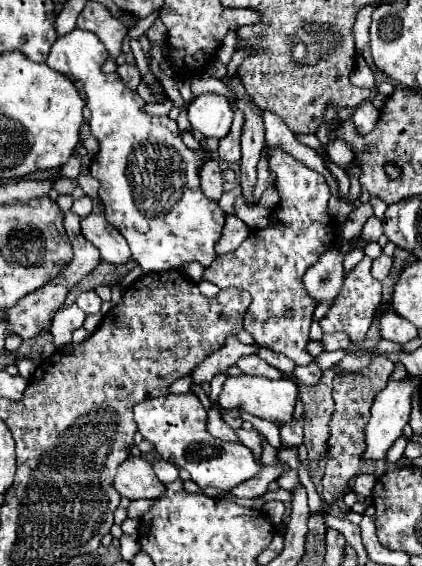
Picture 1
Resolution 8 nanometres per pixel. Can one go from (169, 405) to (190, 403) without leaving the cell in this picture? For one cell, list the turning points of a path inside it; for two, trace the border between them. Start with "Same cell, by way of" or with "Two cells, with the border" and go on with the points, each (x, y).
Same cell, by way of (179, 401)

